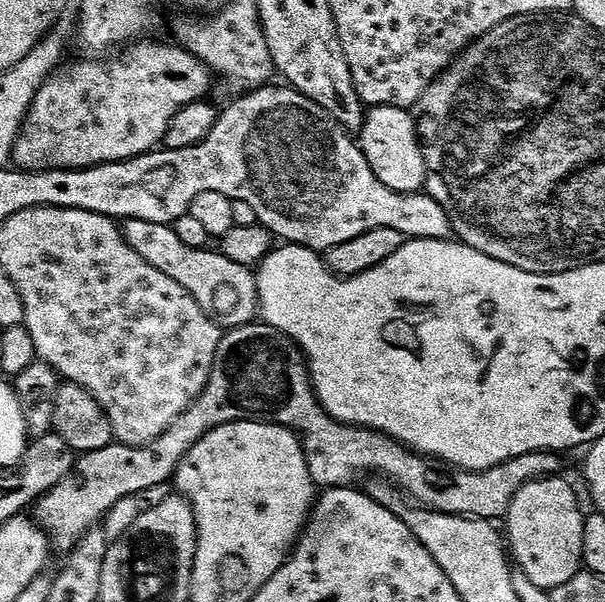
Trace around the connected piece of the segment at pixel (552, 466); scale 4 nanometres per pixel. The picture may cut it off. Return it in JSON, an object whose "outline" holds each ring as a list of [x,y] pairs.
{"outline":[[[251,323],[249,325],[241,325],[238,329],[229,330],[223,336],[220,347],[216,351],[216,359],[214,360],[214,369],[210,372],[210,378],[206,384],[206,390],[199,395],[199,397],[188,407],[188,411],[184,411],[184,415],[180,415],[176,419],[176,423],[171,429],[164,435],[160,435],[155,441],[152,442],[152,447],[139,447],[137,445],[119,445],[117,443],[111,443],[108,447],[100,447],[100,451],[88,451],[81,454],[75,460],[74,467],[71,473],[64,479],[60,479],[60,483],[56,483],[56,487],[52,487],[52,491],[48,491],[43,497],[38,498],[36,504],[33,506],[32,514],[47,529],[48,532],[54,536],[54,549],[61,555],[69,555],[71,551],[78,546],[78,541],[82,536],[88,532],[89,529],[95,528],[105,518],[106,514],[110,512],[110,509],[116,503],[120,503],[120,499],[125,497],[136,497],[139,495],[146,495],[149,489],[154,489],[157,485],[162,485],[166,480],[173,478],[178,472],[178,465],[184,459],[184,455],[189,449],[200,439],[204,439],[204,435],[208,435],[208,431],[212,431],[216,427],[221,425],[227,425],[228,423],[236,423],[237,421],[268,421],[271,425],[282,425],[286,429],[291,429],[294,433],[297,433],[301,443],[302,450],[306,456],[306,462],[308,463],[308,471],[312,475],[315,486],[319,490],[325,491],[327,489],[345,489],[353,486],[354,481],[358,477],[358,473],[374,473],[370,475],[377,475],[379,478],[385,479],[387,482],[396,483],[397,488],[401,490],[403,494],[415,497],[413,500],[417,502],[419,506],[427,509],[434,510],[435,513],[447,513],[448,515],[456,515],[457,517],[476,517],[480,521],[490,521],[491,519],[505,518],[506,509],[512,503],[512,499],[516,495],[516,491],[520,491],[520,487],[524,487],[529,481],[538,481],[541,477],[556,477],[563,472],[562,460],[563,458],[557,453],[529,453],[528,455],[520,455],[516,459],[508,459],[504,463],[500,463],[494,469],[485,469],[484,471],[468,471],[467,469],[456,469],[445,463],[431,464],[427,458],[417,454],[412,449],[406,448],[401,445],[399,441],[394,441],[390,437],[385,437],[380,432],[373,429],[359,429],[357,425],[342,425],[338,421],[334,421],[328,416],[322,409],[322,405],[318,402],[318,398],[314,395],[314,386],[310,384],[310,371],[306,364],[306,358],[302,356],[302,350],[290,340],[289,337],[285,337],[283,333],[272,331],[270,326],[265,323]]]}

